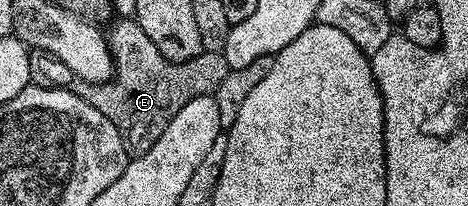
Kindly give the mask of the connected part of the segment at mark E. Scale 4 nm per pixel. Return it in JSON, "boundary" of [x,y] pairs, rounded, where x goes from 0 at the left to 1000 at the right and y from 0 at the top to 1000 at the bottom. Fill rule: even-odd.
{"boundary":[[[288,92],[254,97],[237,112],[226,165],[241,291],[241,379],[256,379],[256,417],[248,417],[248,476],[256,476],[256,495],[248,495],[248,515],[265,534],[265,553],[248,553],[239,602],[261,660],[276,752],[288,757],[310,748],[335,694],[363,583],[406,485],[459,461],[466,408],[483,388],[489,330],[476,257],[457,248],[434,248],[402,296],[359,296]]]}

